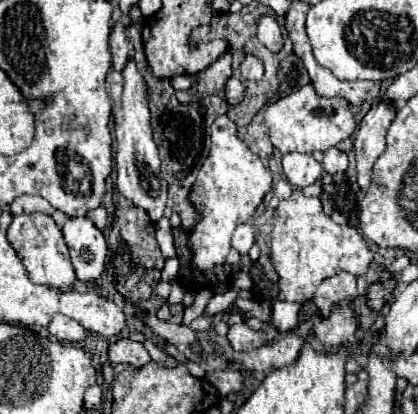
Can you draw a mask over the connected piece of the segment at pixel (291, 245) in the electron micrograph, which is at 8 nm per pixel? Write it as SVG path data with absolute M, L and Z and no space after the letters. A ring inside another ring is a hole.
M294 190L288 200L282 200L276 208L278 220L272 228L272 264L280 276L278 300L306 302L312 300L314 290L322 280L346 270L354 276L366 274L374 254L368 248L362 234L348 224L347 218L339 223L334 216L322 212L318 198L306 198L300 190Z

